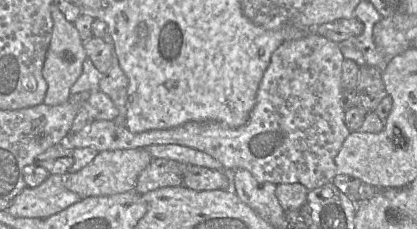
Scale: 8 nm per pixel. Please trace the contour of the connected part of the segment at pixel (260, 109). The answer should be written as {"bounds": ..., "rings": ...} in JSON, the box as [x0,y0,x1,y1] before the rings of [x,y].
{"bounds":[61,32,350,191],"rings":[[[311,32],[302,39],[284,41],[273,52],[259,84],[256,103],[243,126],[231,128],[214,121],[188,121],[174,128],[133,133],[126,125],[116,124],[114,120],[94,120],[81,131],[70,132],[61,143],[67,143],[69,148],[90,147],[98,152],[150,145],[182,145],[209,154],[222,163],[225,169],[246,169],[259,182],[275,185],[298,183],[309,191],[331,182],[336,176],[335,157],[350,133],[344,123],[345,111],[340,104],[343,61],[339,44]]]}

